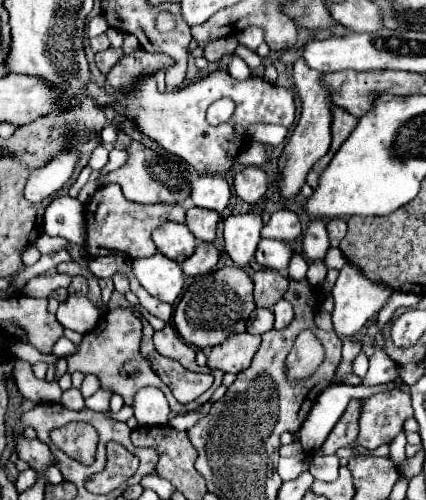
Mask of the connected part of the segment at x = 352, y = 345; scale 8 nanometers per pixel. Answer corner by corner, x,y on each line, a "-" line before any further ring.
345,338
343,340
343,362
341,362
341,366
343,366
343,370
337,370
335,372
335,378
333,378
333,382
343,382
343,376
347,376
347,374
353,374
353,370
349,370
351,368
351,364
353,364
353,360
357,358
357,354
361,352
361,342
357,342
355,338

